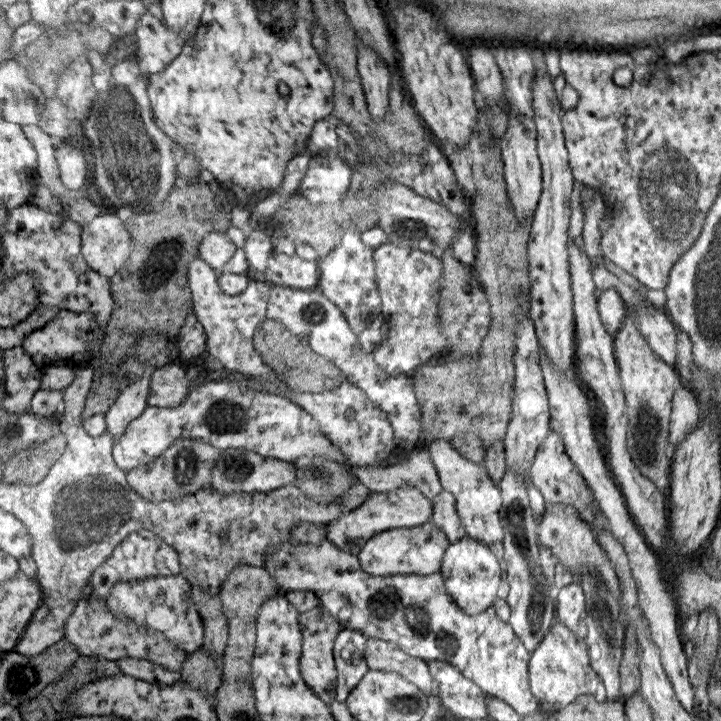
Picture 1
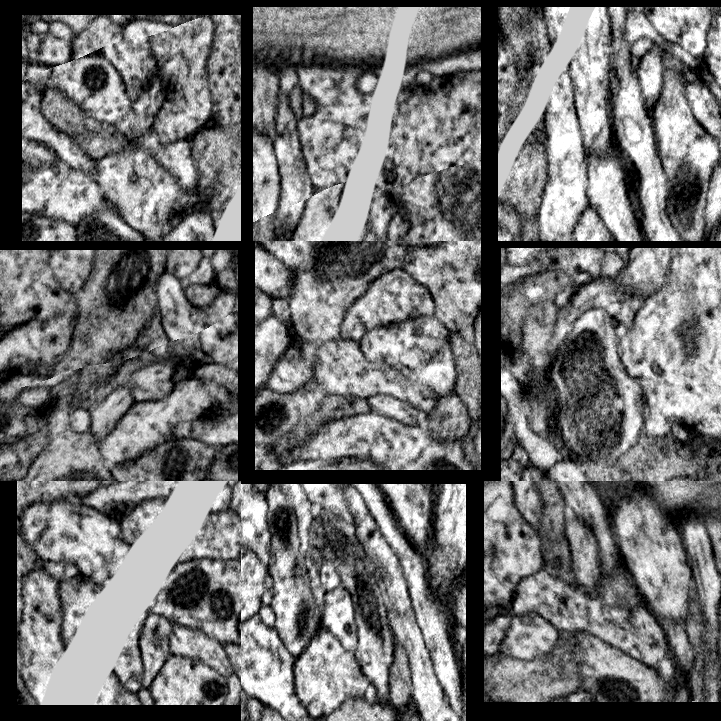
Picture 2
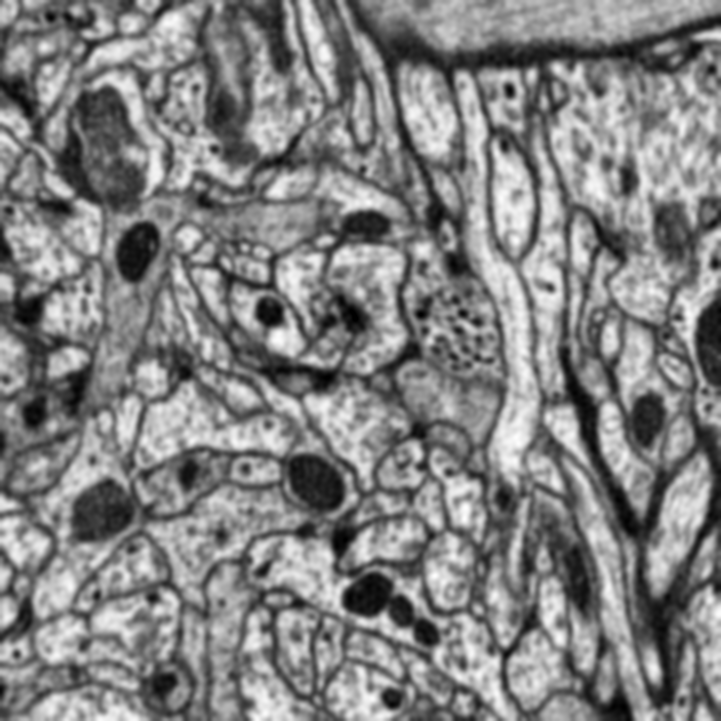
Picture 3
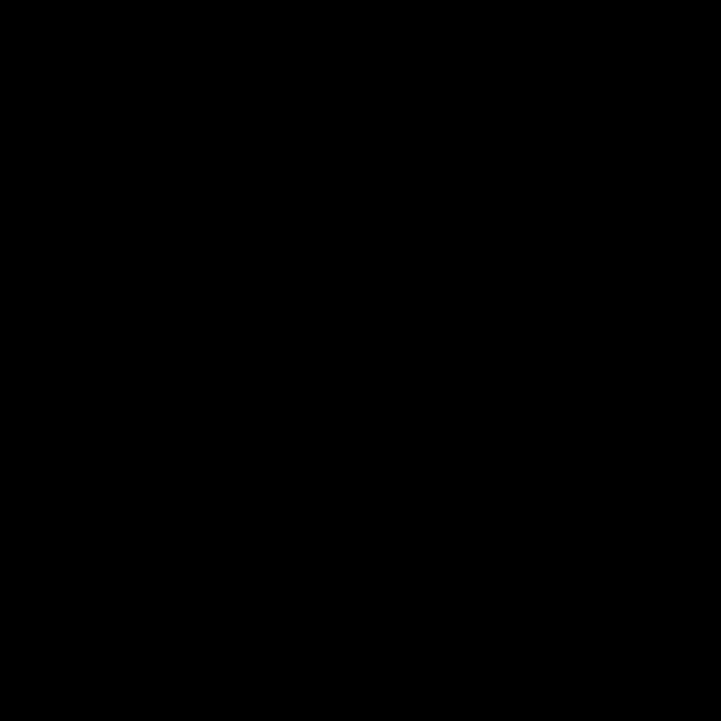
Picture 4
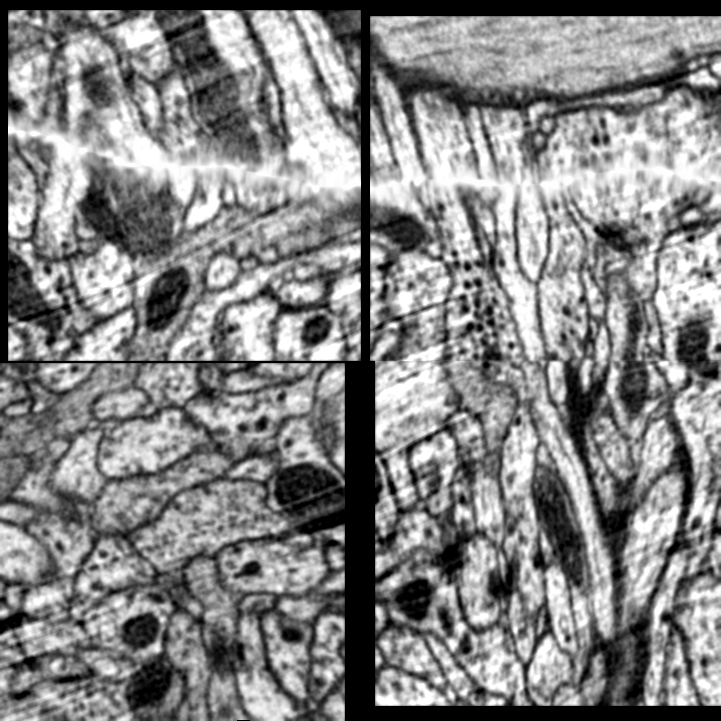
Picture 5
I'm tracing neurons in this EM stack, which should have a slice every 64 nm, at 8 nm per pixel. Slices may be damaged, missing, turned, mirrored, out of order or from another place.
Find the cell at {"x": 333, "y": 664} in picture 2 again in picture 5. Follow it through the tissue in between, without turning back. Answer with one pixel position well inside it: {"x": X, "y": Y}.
{"x": 544, "y": 676}

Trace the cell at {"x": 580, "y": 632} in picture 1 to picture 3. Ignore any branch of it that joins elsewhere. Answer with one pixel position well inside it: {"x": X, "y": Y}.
{"x": 549, "y": 614}

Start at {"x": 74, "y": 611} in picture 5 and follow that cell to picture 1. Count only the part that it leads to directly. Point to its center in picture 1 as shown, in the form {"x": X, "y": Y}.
{"x": 142, "y": 555}

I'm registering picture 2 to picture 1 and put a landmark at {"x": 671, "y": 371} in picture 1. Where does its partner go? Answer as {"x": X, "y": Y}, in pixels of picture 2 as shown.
{"x": 715, "y": 137}

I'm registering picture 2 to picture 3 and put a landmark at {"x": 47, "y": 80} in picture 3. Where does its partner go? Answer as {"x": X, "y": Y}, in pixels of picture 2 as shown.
{"x": 528, "y": 323}

